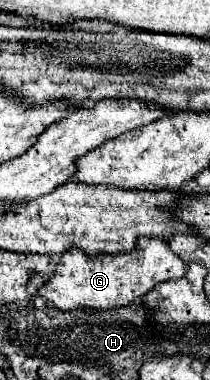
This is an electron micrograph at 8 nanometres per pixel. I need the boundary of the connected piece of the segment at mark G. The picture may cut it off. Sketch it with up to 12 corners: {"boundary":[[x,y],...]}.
{"boundary":[[157,237],[121,255],[67,251],[39,295],[117,309],[187,265]]}

